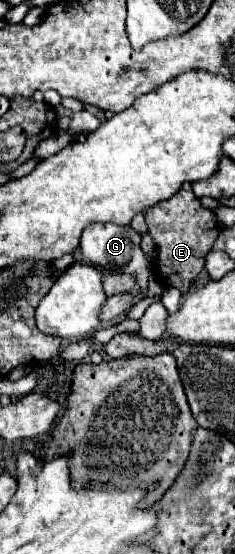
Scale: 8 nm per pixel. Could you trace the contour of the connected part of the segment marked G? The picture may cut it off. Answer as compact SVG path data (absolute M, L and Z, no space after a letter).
M92 224L82 232L80 252L92 266L116 270L116 272L122 272L122 274L130 274L130 276L136 278L136 284L140 288L144 288L148 284L148 276L150 276L150 262L148 260L138 260L138 244L140 244L140 234L134 232L130 226Z

